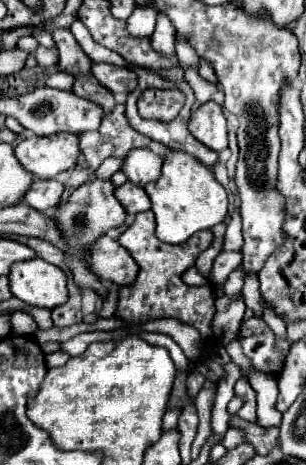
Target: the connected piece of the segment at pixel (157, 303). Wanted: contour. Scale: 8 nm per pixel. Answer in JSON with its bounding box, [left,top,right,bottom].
[115,211,215,343]

